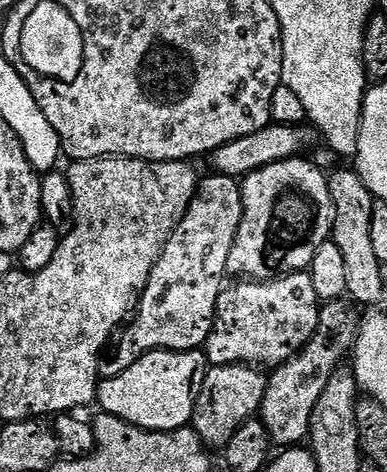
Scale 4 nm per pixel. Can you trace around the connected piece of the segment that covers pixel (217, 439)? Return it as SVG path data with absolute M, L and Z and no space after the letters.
M211 366L203 378L195 411L189 426L195 430L204 446L222 448L233 440L233 432L256 417L263 403L268 375L255 368L241 366Z

